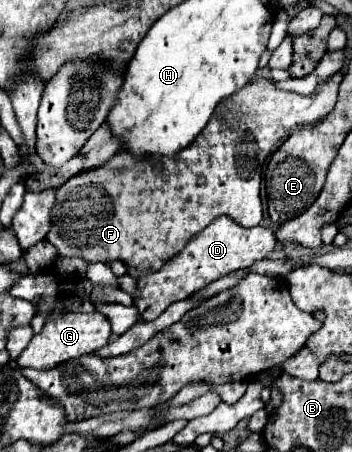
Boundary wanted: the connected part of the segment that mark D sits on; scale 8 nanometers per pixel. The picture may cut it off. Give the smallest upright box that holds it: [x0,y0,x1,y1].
[135,215,277,321]

